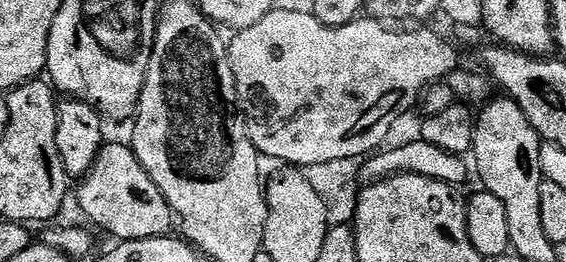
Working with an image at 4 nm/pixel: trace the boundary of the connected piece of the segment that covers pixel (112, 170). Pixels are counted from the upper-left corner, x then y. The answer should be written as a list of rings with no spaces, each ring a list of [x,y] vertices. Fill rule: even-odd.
[[[114,142],[103,145],[102,151],[96,156],[96,164],[81,179],[78,190],[78,206],[99,226],[107,230],[114,237],[114,240],[131,242],[132,240],[144,240],[145,238],[161,238],[171,233],[170,225],[175,225],[176,215],[170,205],[164,200],[160,188],[152,184],[152,176],[144,172],[140,160],[134,155],[129,145],[121,146]]]

